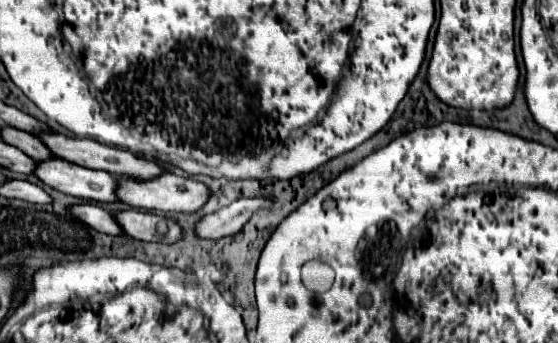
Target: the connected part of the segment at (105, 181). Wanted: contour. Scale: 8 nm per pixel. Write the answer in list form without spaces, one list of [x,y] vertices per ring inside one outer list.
[[[49,158],[37,162],[33,174],[57,192],[97,202],[117,202],[115,178],[109,172],[77,166],[61,158]]]

